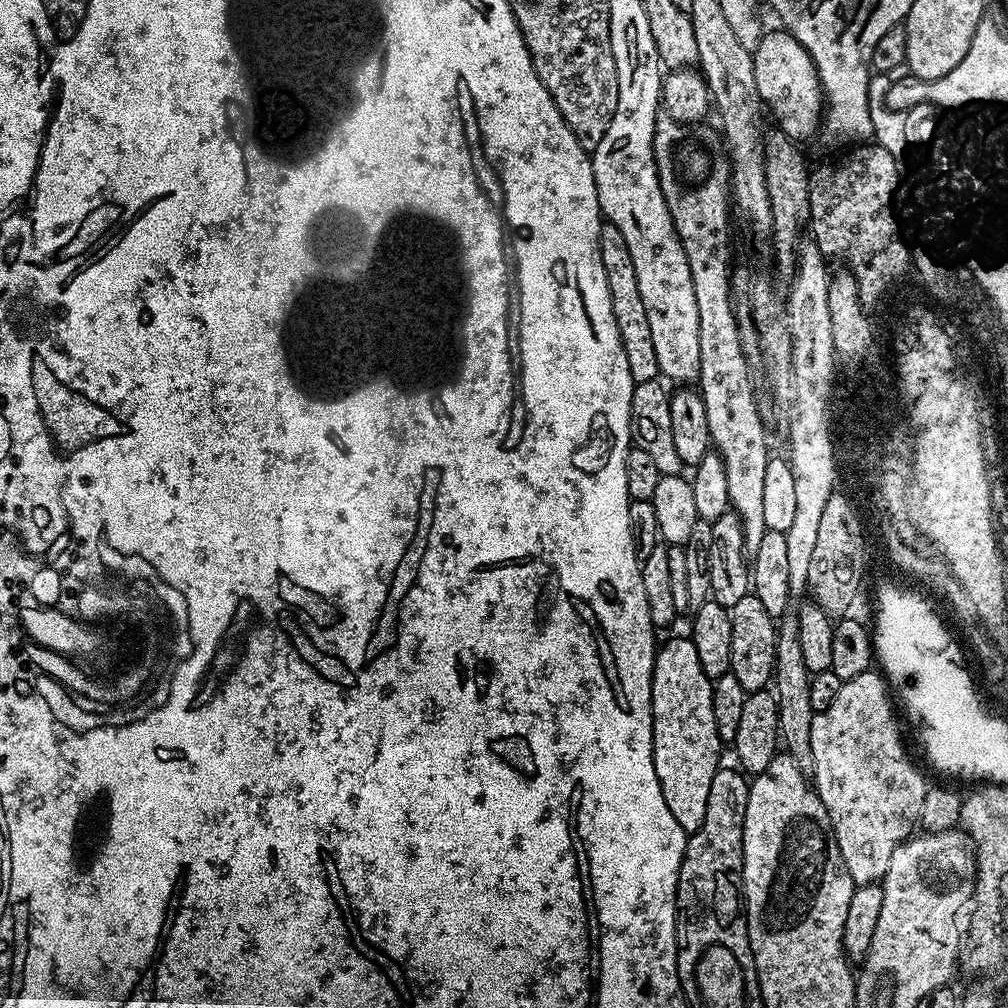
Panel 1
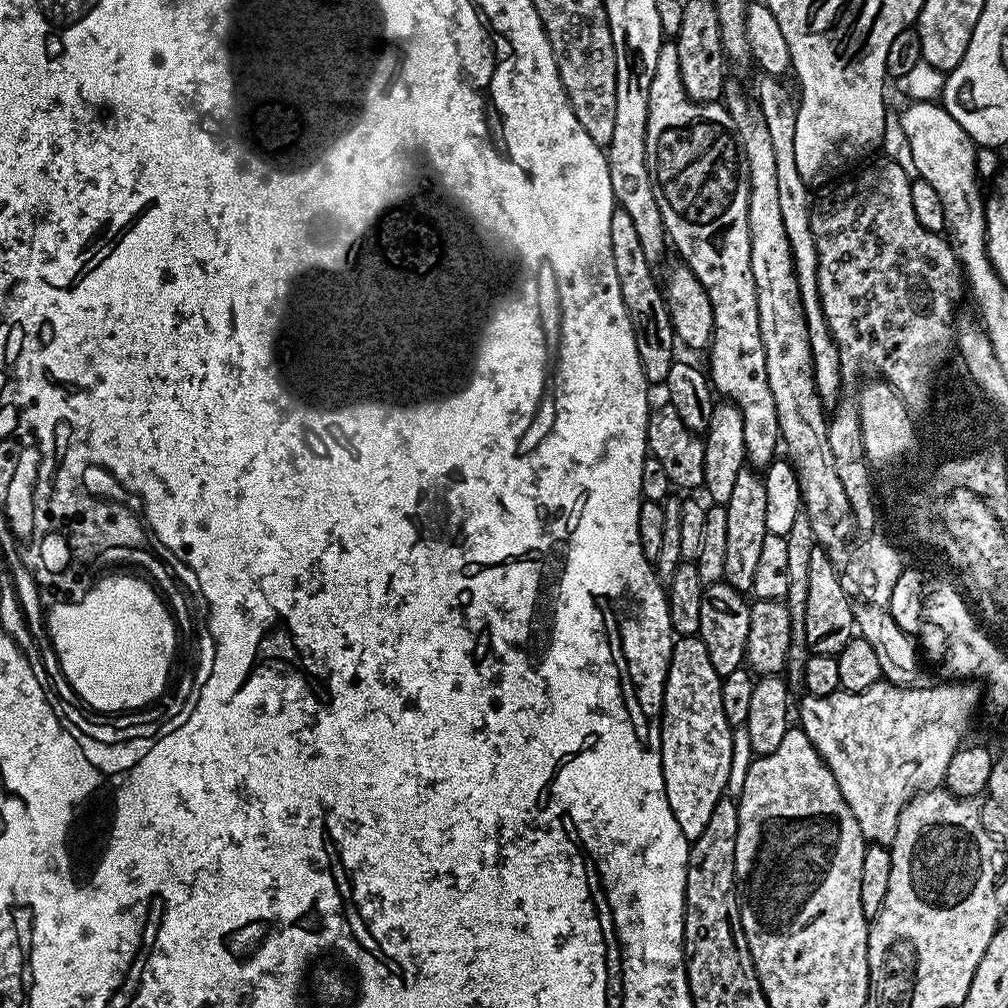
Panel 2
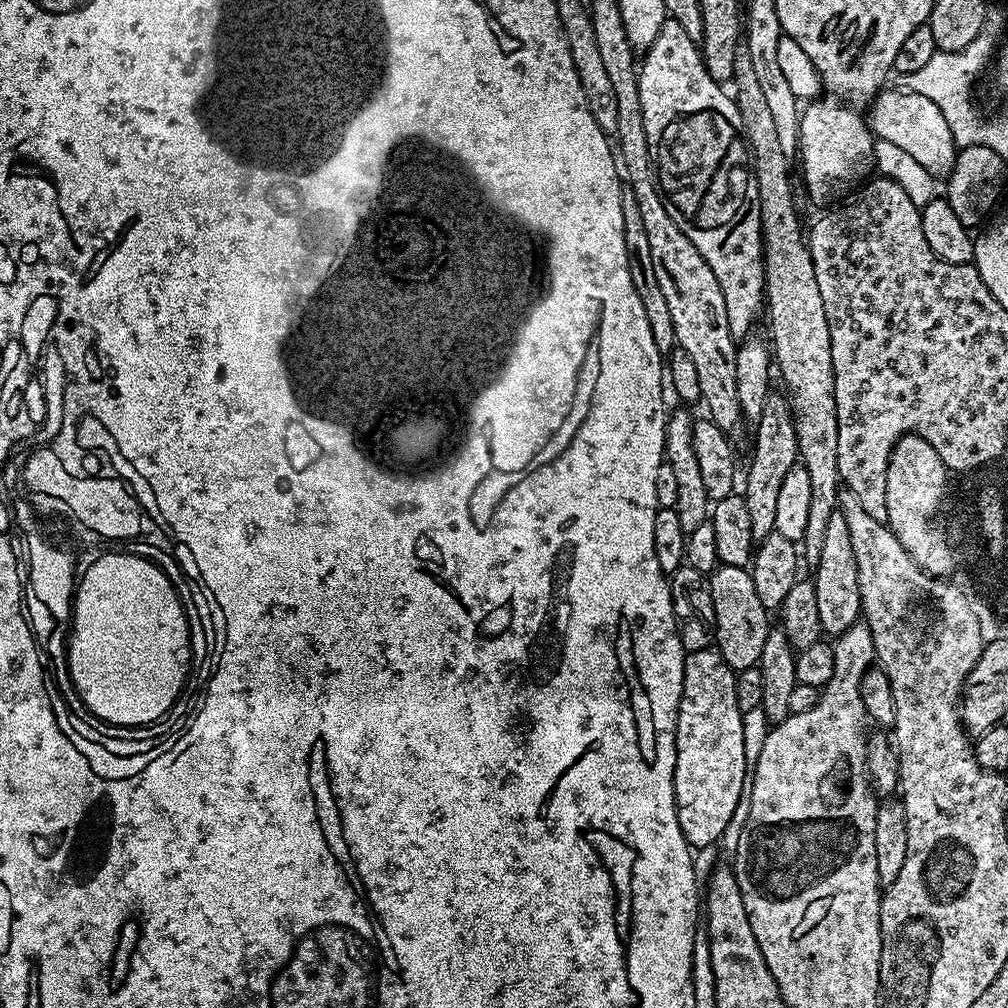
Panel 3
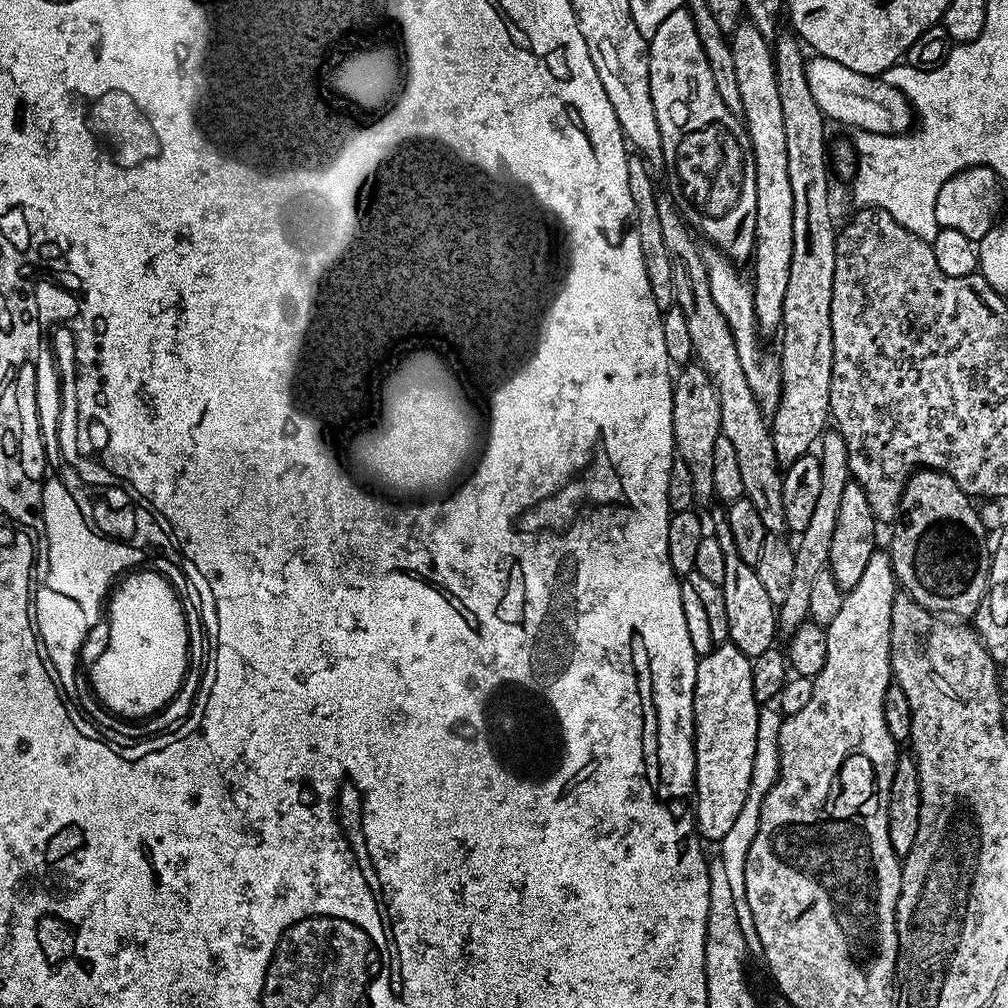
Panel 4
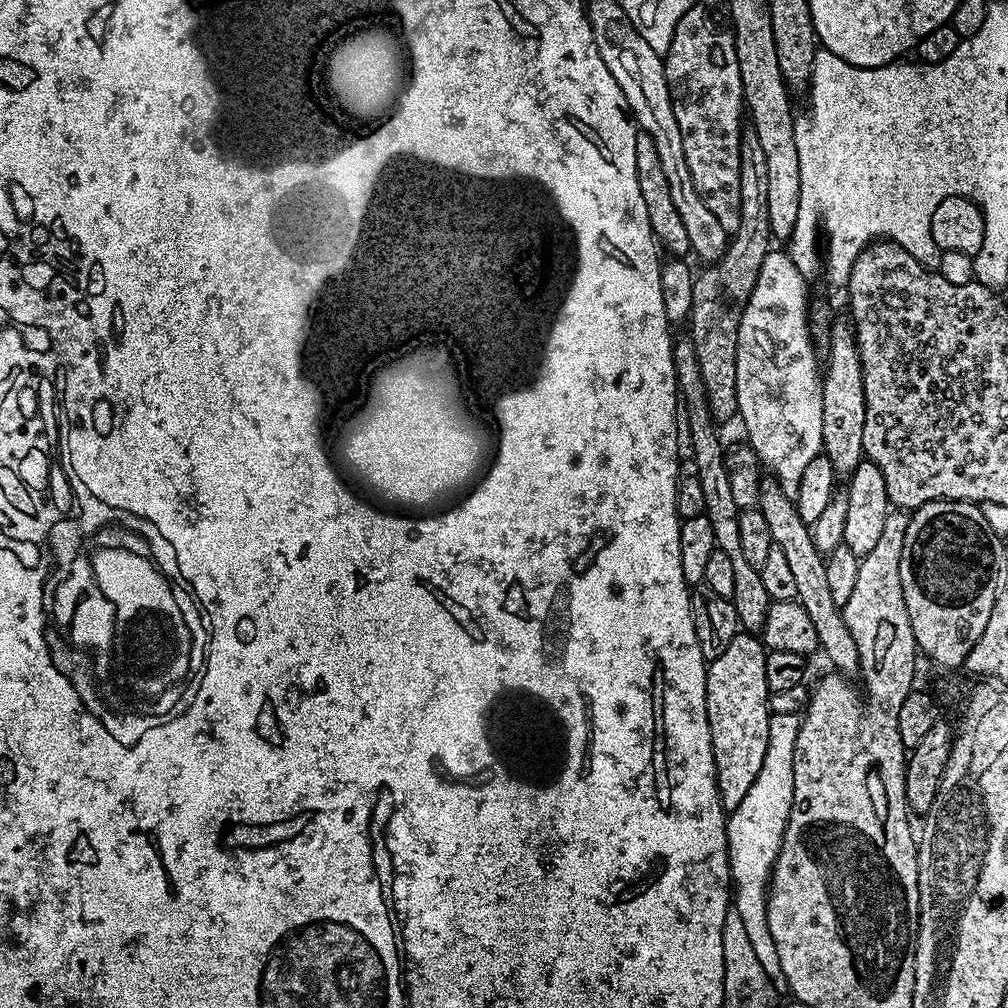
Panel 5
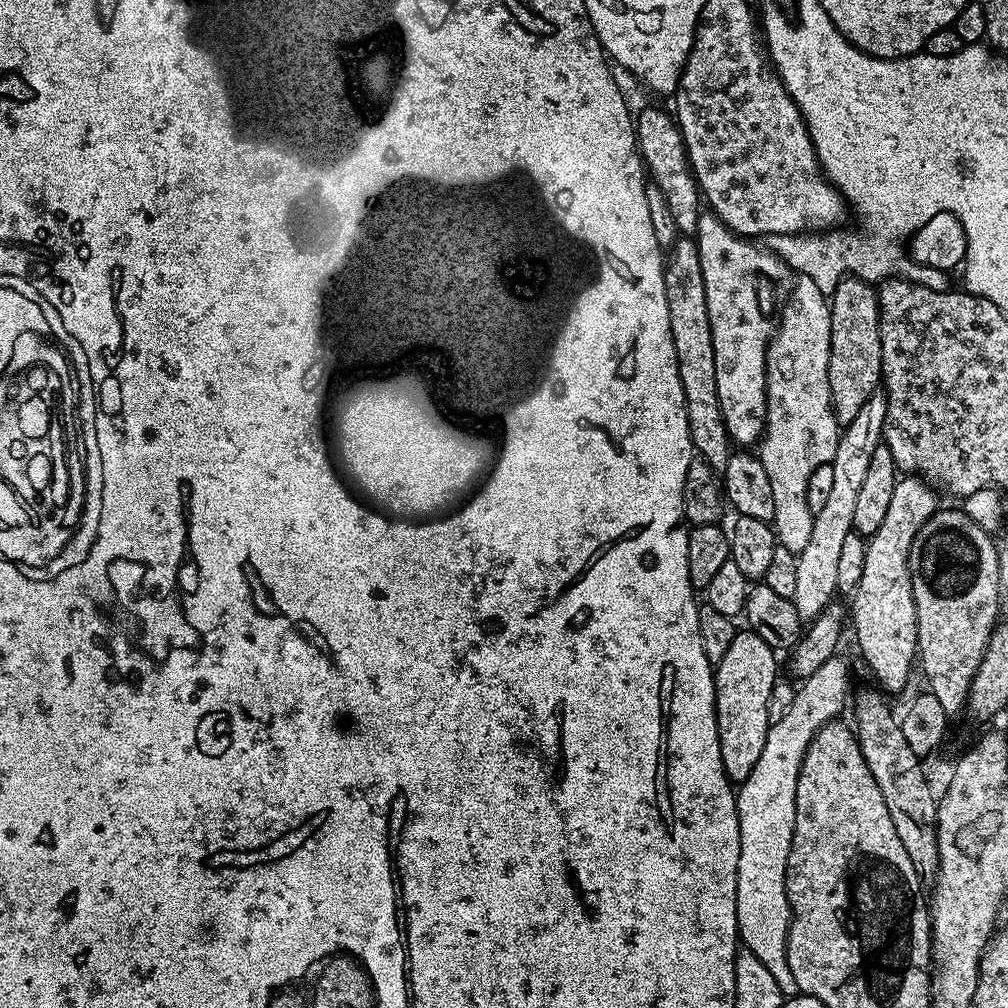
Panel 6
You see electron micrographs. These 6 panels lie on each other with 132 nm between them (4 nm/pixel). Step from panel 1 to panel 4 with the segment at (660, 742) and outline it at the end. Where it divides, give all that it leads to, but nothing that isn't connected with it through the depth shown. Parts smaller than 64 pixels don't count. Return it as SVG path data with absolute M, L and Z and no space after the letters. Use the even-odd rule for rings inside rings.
M731 642L710 650L696 661L694 678L694 762L696 791L694 811L696 830L705 841L718 842L734 827L746 794L750 790L750 774L754 774L754 746L758 746L758 714L761 705L754 698L754 674L749 656Z

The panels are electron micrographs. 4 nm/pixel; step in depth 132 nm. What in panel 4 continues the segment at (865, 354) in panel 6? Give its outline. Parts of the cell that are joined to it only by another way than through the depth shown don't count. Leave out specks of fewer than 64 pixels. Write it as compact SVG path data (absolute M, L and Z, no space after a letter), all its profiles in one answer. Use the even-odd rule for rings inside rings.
M837 430L825 431L818 441L818 455L822 466L822 486L818 493L818 499L810 522L806 530L798 533L798 539L794 547L794 575L791 581L790 590L785 600L778 605L776 623L779 631L784 634L791 634L793 630L809 619L810 593L818 574L828 566L830 558L830 545L834 539L834 526L838 523L838 509L842 502L842 494L846 490L850 473L848 471L848 451L842 434Z

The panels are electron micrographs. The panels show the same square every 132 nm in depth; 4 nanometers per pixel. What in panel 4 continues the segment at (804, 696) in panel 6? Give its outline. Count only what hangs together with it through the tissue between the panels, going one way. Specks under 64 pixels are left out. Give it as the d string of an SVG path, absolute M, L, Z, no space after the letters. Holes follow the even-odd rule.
M761 707L758 714L758 746L754 746L754 774L750 774L750 790L746 794L746 802L734 822L734 827L726 833L726 838L718 841L718 858L722 866L726 866L728 884L734 893L734 906L738 910L738 926L742 926L742 938L746 938L748 955L752 958L763 957L762 942L758 938L758 930L754 926L754 914L750 914L750 902L746 902L746 854L750 854L750 842L754 842L754 834L758 834L758 822L762 814L762 802L766 794L774 786L780 773L780 751L778 750L778 734L782 730L784 716L779 707Z

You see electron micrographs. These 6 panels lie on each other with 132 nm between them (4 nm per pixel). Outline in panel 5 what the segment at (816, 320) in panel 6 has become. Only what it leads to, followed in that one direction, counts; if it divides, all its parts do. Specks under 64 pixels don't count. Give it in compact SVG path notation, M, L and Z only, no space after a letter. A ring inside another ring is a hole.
M787 251L768 253L766 274L760 275L738 322L736 347L736 410L738 420L748 431L747 443L758 454L761 465L770 471L771 479L782 486L784 493L795 498L802 474L816 456L821 455L822 442L822 364L816 361L810 327L810 299L801 265Z

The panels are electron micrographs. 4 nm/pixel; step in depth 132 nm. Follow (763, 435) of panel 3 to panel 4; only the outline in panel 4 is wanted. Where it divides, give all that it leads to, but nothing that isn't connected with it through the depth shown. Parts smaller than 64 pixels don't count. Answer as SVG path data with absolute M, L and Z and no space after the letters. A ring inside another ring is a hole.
M784 30L777 35L774 41L774 57L776 59L776 77L778 78L778 99L782 101L782 119L786 130L786 159L790 173L790 186L794 193L794 254L790 257L790 279L786 285L786 302L782 302L782 331L779 333L780 352L778 351L778 363L780 366L780 404L770 416L770 427L772 430L772 441L774 442L774 454L781 466L793 464L798 458L809 455L814 445L824 435L830 424L830 378L834 370L834 330L830 330L830 298L834 298L834 258L836 257L836 237L838 235L838 224L832 221L832 196L828 193L828 172L830 176L830 143L828 144L828 132L824 129L826 125L826 113L820 108L818 102L814 102L814 94L810 82L806 82L806 53L805 45L799 36L791 31Z

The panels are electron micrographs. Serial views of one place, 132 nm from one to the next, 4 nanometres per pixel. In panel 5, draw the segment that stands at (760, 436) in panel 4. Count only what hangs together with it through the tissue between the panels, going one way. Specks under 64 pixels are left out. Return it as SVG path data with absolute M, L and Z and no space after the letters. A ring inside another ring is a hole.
M764 478L760 481L760 502L759 510L766 517L766 523L770 526L770 534L775 548L782 550L782 554L788 561L796 585L798 594L796 599L810 614L814 621L814 627L818 634L818 642L822 652L828 655L828 660L833 664L835 671L845 678L852 678L860 671L860 655L858 644L850 634L850 630L844 621L844 613L841 605L834 602L830 594L830 581L826 579L825 557L814 546L814 538L809 524L802 522L802 518L796 510L793 499L787 496L778 486L778 482L771 478Z

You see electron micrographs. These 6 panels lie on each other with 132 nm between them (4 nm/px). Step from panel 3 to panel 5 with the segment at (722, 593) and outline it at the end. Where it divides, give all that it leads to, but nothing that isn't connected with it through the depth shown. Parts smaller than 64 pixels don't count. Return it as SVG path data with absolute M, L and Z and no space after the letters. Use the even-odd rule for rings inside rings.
M677 339L672 345L672 357L674 358L674 374L676 386L682 397L682 412L688 415L688 428L686 424L686 436L692 439L692 452L690 459L698 466L698 482L702 486L702 502L704 503L704 515L710 518L710 527L714 529L714 538L719 551L725 552L734 562L734 594L731 602L740 619L741 629L753 634L759 633L766 622L769 599L766 594L766 586L762 586L760 570L750 566L746 558L742 558L742 541L738 539L738 518L741 509L734 502L730 494L730 477L726 475L726 462L724 454L725 445L720 445L716 437L717 425L714 423L712 411L708 406L706 388L702 382L702 370L698 370L698 354L694 354L694 346L691 339Z

